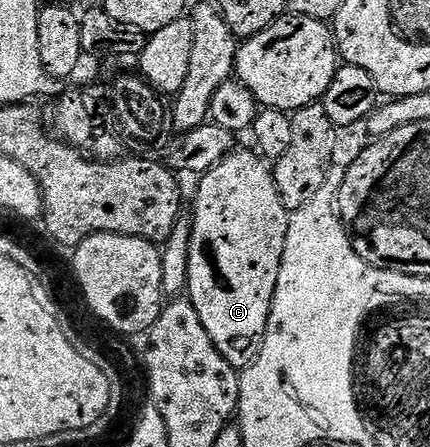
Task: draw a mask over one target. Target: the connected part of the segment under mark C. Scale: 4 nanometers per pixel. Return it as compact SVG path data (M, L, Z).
M235 150L201 176L190 225L186 290L216 349L239 369L249 367L262 347L291 217L278 196L273 170L251 151Z

